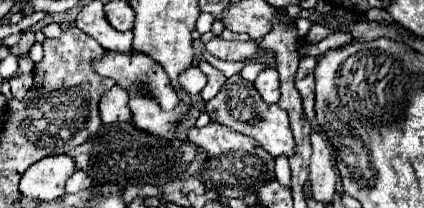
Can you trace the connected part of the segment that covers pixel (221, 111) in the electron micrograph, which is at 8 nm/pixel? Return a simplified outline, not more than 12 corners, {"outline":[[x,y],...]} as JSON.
{"outline":[[229,77],[205,103],[211,121],[255,139],[277,159],[295,155],[287,111],[253,83]]}

